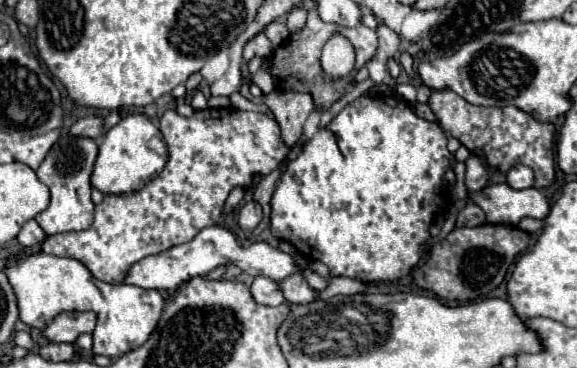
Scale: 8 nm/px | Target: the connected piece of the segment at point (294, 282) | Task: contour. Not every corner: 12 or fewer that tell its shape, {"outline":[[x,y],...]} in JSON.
{"outline":[[298,275],[282,279],[288,303],[306,305],[318,299],[314,291]]}

